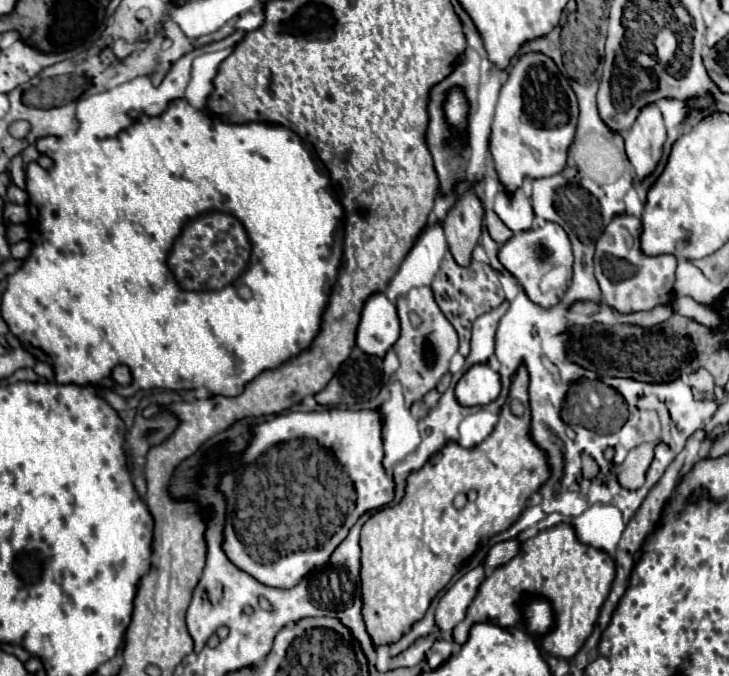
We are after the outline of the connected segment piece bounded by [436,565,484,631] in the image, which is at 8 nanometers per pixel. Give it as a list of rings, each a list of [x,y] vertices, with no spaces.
[[[482,565],[462,575],[438,601],[436,607],[436,625],[440,631],[452,631],[466,615],[470,601],[474,599],[480,581],[484,579]]]

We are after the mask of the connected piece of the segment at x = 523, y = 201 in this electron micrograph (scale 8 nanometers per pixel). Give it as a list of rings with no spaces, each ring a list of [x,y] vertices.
[[[522,189],[512,191],[512,195],[508,195],[508,191],[500,191],[494,201],[494,211],[514,233],[530,229],[534,219],[530,199],[524,195]]]

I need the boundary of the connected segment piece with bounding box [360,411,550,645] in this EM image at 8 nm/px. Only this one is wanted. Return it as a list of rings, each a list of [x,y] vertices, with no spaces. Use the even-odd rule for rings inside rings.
[[[500,411],[500,419],[494,427],[494,431],[476,447],[472,449],[464,449],[462,445],[458,443],[446,443],[436,455],[432,455],[432,459],[428,459],[428,463],[424,463],[424,467],[420,467],[420,471],[412,471],[412,475],[408,475],[406,479],[406,493],[402,497],[402,501],[394,507],[384,507],[380,511],[376,511],[362,527],[362,535],[360,535],[360,547],[362,547],[362,573],[360,573],[360,579],[362,579],[362,599],[364,599],[364,609],[362,609],[362,615],[364,615],[364,623],[366,623],[366,629],[374,641],[374,645],[382,645],[382,643],[394,643],[398,641],[406,631],[410,631],[410,627],[420,621],[426,613],[426,609],[430,607],[432,599],[450,583],[450,579],[456,575],[458,567],[462,565],[464,559],[472,557],[474,551],[478,549],[478,545],[486,545],[488,539],[496,533],[502,533],[506,531],[522,513],[524,505],[526,505],[526,499],[536,493],[544,481],[550,477],[550,467],[548,467],[548,455],[544,455],[544,451],[540,451],[540,447],[536,447],[536,443],[532,443],[532,439],[528,439],[528,423],[530,423],[530,413],[524,413],[522,417],[514,417],[510,411]],[[468,491],[476,491],[476,499],[474,501],[466,501],[462,507],[456,507],[456,495],[460,493],[468,493]]]

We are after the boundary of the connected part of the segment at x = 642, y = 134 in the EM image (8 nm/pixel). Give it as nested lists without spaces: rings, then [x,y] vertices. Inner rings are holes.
[[[650,103],[642,107],[630,131],[624,133],[626,155],[634,165],[638,179],[644,179],[656,169],[664,141],[666,141],[666,127],[662,121],[662,113],[654,103]]]

